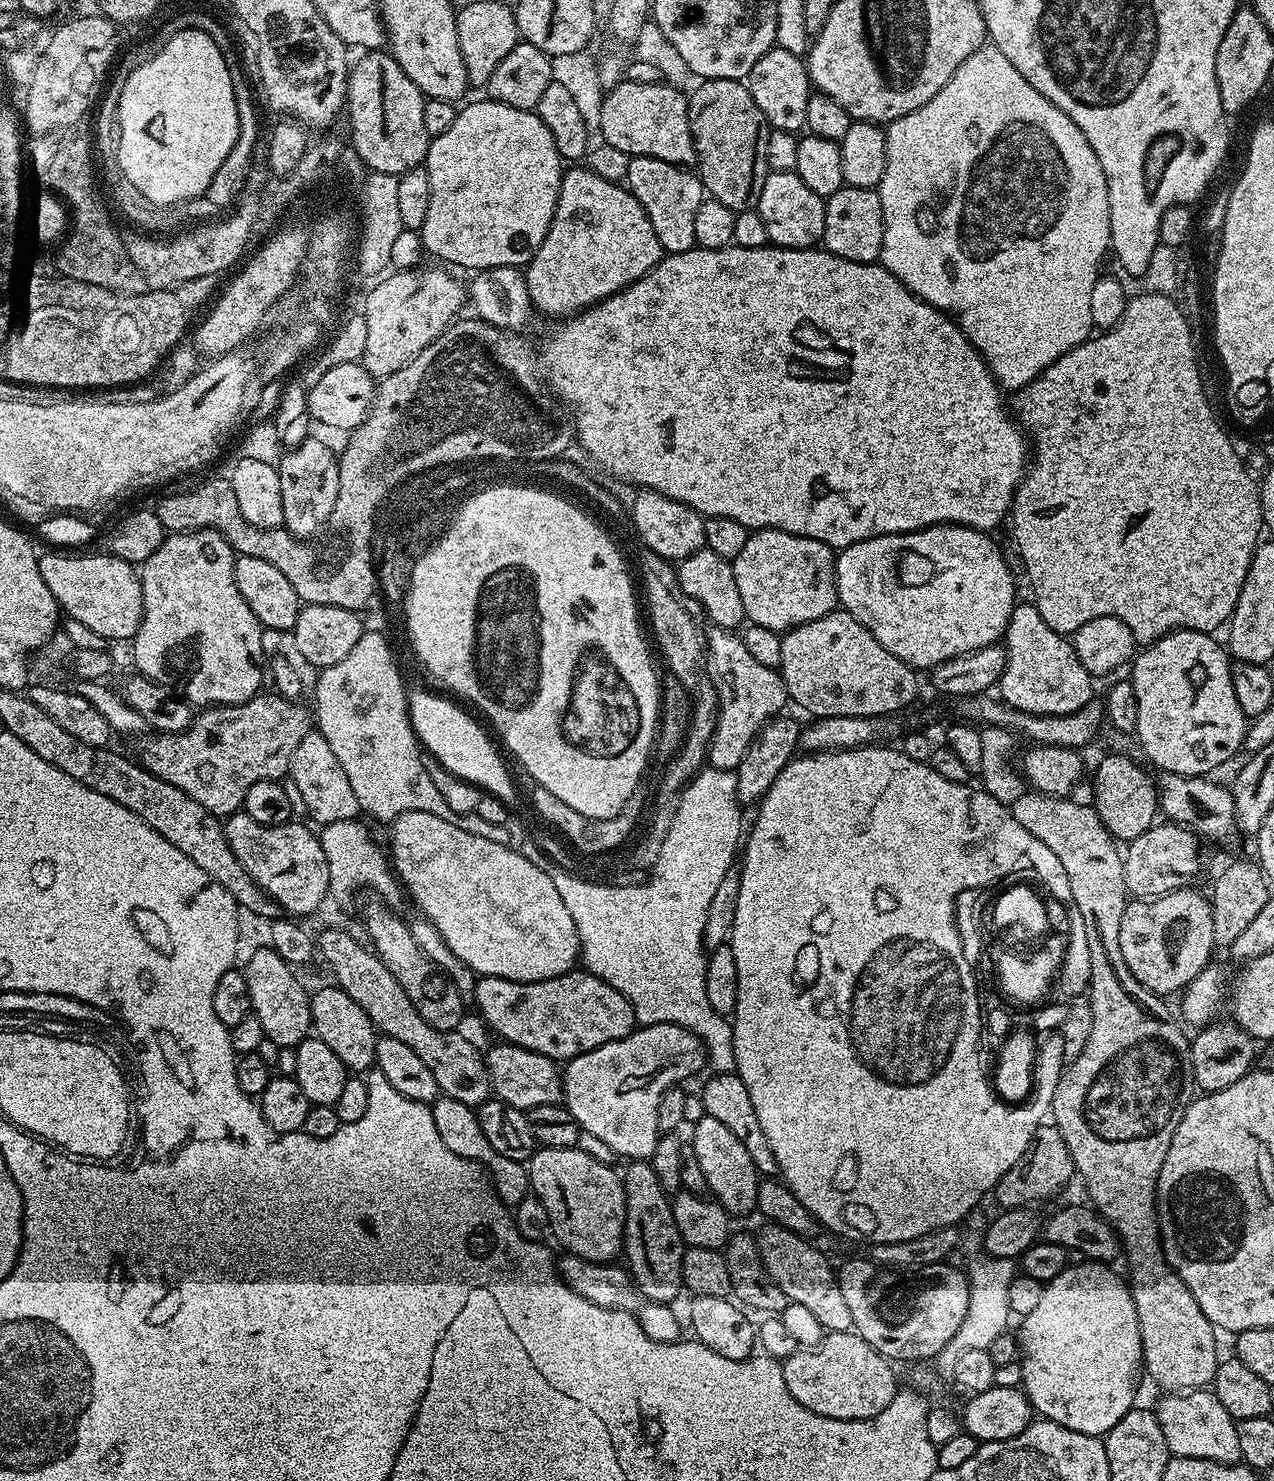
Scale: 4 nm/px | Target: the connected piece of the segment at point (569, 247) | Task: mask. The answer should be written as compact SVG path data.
M572 166L569 168L572 169L569 172L567 169L560 177L558 202L556 203L550 226L546 230L546 238L542 238L542 246L538 246L534 258L526 266L528 293L532 299L533 309L537 313L546 312L552 314L556 316L555 318L575 315L578 311L583 311L594 304L600 304L601 301L613 296L615 292L622 291L622 289L630 286L638 278L645 276L665 255L664 247L658 242L658 234L654 234L654 226L650 226L650 218L646 218L646 210L642 210L638 198L634 198L634 194L629 192L623 183L607 180L606 178L598 178L598 174L594 174L587 166Z

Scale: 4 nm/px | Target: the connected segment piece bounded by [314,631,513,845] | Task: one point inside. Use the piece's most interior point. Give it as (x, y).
(361, 708)

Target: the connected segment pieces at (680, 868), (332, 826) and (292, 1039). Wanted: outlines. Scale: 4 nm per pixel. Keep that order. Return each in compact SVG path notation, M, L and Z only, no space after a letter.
M711 766L705 767L683 787L678 804L679 816L666 832L656 864L650 869L648 877L652 877L645 884L637 882L632 885L614 885L596 883L583 875L571 876L571 871L547 859L535 839L518 844L522 858L530 858L530 862L534 862L534 866L538 866L542 874L548 875L550 882L554 882L554 887L558 889L566 910L570 910L570 918L574 918L574 926L578 930L579 959L583 967L602 982L614 986L614 990L618 990L618 994L622 994L626 1002L630 1002L637 1025L673 1024L693 1032L704 1043L707 1055L716 1059L716 1072L736 1071L734 1034L731 1019L718 1014L706 998L708 958L704 946L704 931L706 913L709 912L710 902L718 890L718 882L722 882L727 872L733 871L734 861L742 844L742 805L736 798L737 790L735 771L727 772Z
M353 819L342 822L330 822L329 825L321 827L318 835L320 838L320 845L322 846L322 854L326 854L326 866L330 870L330 882L328 883L329 893L333 897L344 900L347 896L355 894L359 888L369 888L385 905L396 906L399 902L400 896L402 900L402 890L398 885L398 881L393 874L389 859L382 856L381 850L376 846L375 840L368 834L368 828L364 824L359 824L359 819Z
M263 946L248 960L248 965L242 968L246 978L246 990L250 990L250 1002L252 1003L251 1015L258 1018L262 1026L267 1043L277 1044L280 1048L295 1049L296 1046L310 1036L312 1032L312 1015L310 1014L310 992L304 989L304 984L295 976L293 965L278 958L278 954L270 946Z

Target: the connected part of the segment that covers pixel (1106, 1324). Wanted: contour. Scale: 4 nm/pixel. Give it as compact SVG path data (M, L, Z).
M1085 1262L1072 1267L1064 1267L1056 1277L1045 1283L1042 1290L1042 1298L1038 1301L1035 1310L1026 1314L1019 1321L1020 1332L1018 1331L1018 1343L1020 1345L1019 1366L1020 1366L1020 1383L1022 1391L1028 1396L1032 1404L1033 1413L1039 1414L1043 1419L1058 1422L1058 1426L1066 1426L1066 1430L1078 1430L1078 1434L1090 1434L1091 1436L1105 1437L1109 1430L1118 1426L1122 1417L1134 1406L1132 1400L1136 1396L1136 1375L1141 1375L1142 1361L1142 1334L1138 1324L1138 1310L1134 1310L1132 1301L1132 1291L1128 1288L1127 1279L1120 1276L1104 1262Z

